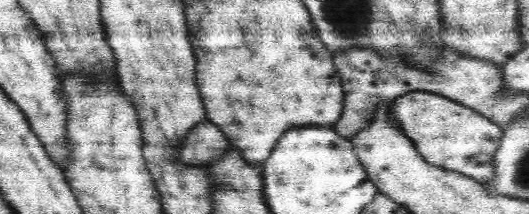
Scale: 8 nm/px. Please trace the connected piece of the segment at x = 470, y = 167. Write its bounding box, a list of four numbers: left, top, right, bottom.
[387,91,502,184]

